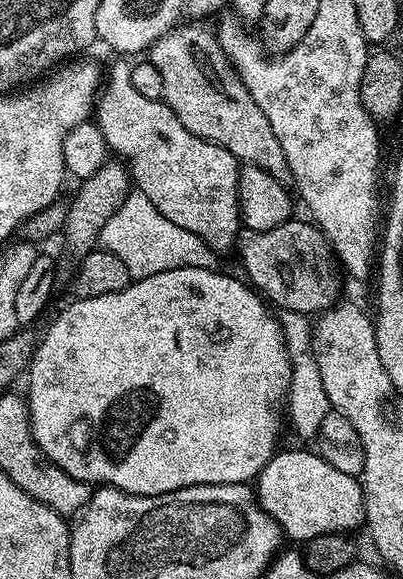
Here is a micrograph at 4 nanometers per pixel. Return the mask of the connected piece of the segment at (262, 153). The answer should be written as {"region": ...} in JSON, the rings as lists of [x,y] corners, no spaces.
{"region":[[[176,25],[166,31],[149,49],[149,62],[157,73],[161,73],[162,102],[197,137],[209,141],[213,145],[221,145],[221,149],[229,149],[240,164],[252,163],[265,173],[273,173],[277,181],[287,183],[291,179],[291,170],[285,161],[285,153],[281,149],[281,141],[277,141],[277,133],[273,133],[273,125],[269,125],[269,117],[261,113],[257,101],[243,88],[242,83],[232,82],[231,92],[222,91],[207,76],[205,68],[199,64],[195,56],[195,47],[191,38],[195,31],[191,27]]]}

